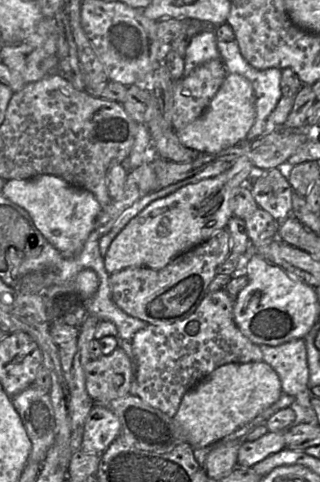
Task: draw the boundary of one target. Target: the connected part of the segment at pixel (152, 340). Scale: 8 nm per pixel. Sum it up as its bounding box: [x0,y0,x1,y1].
[130,289,263,417]

